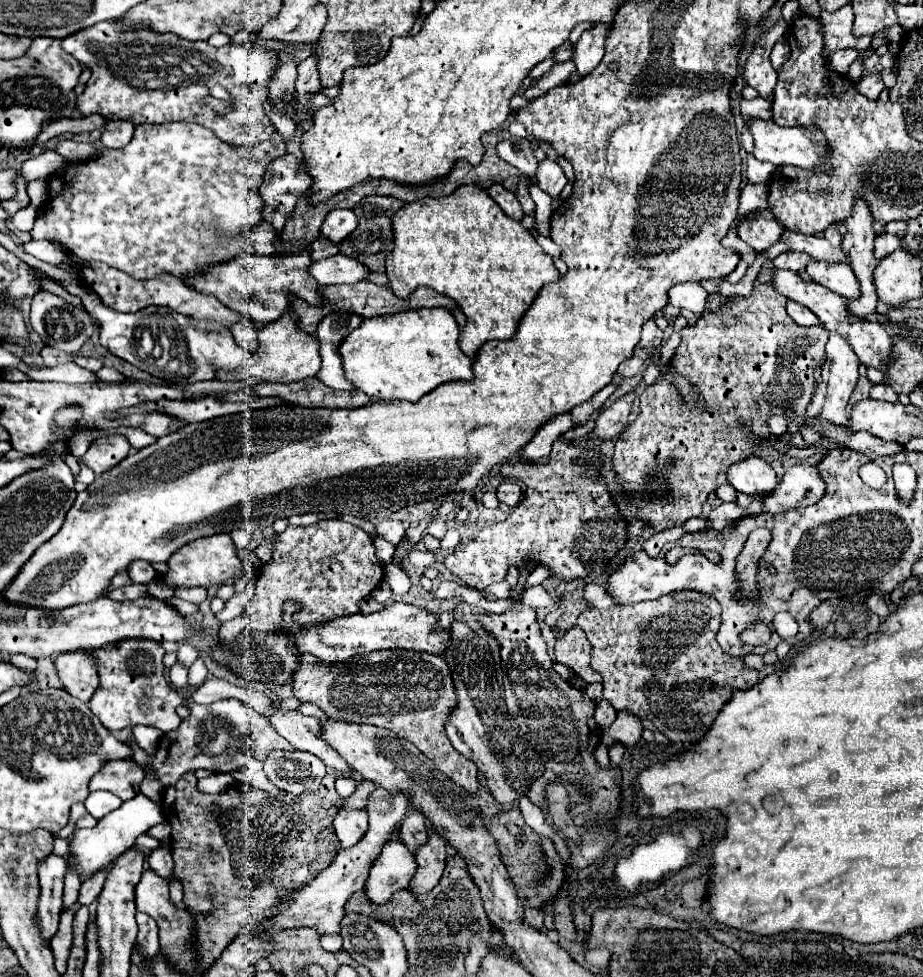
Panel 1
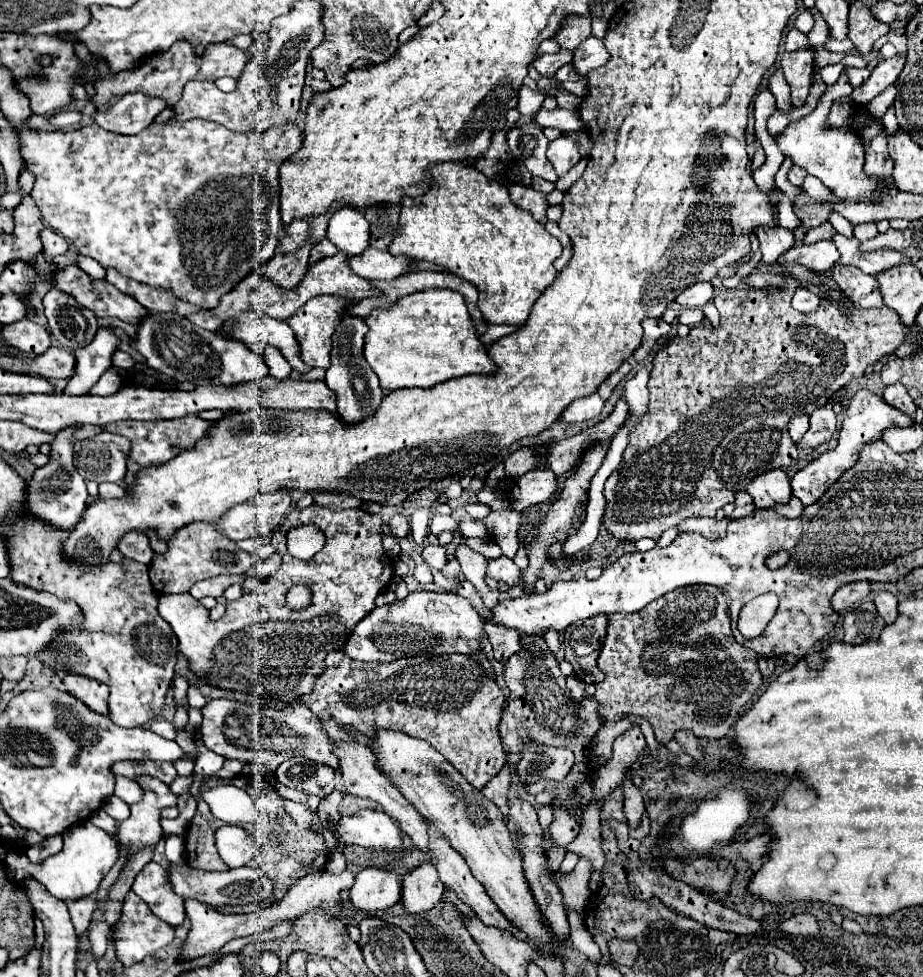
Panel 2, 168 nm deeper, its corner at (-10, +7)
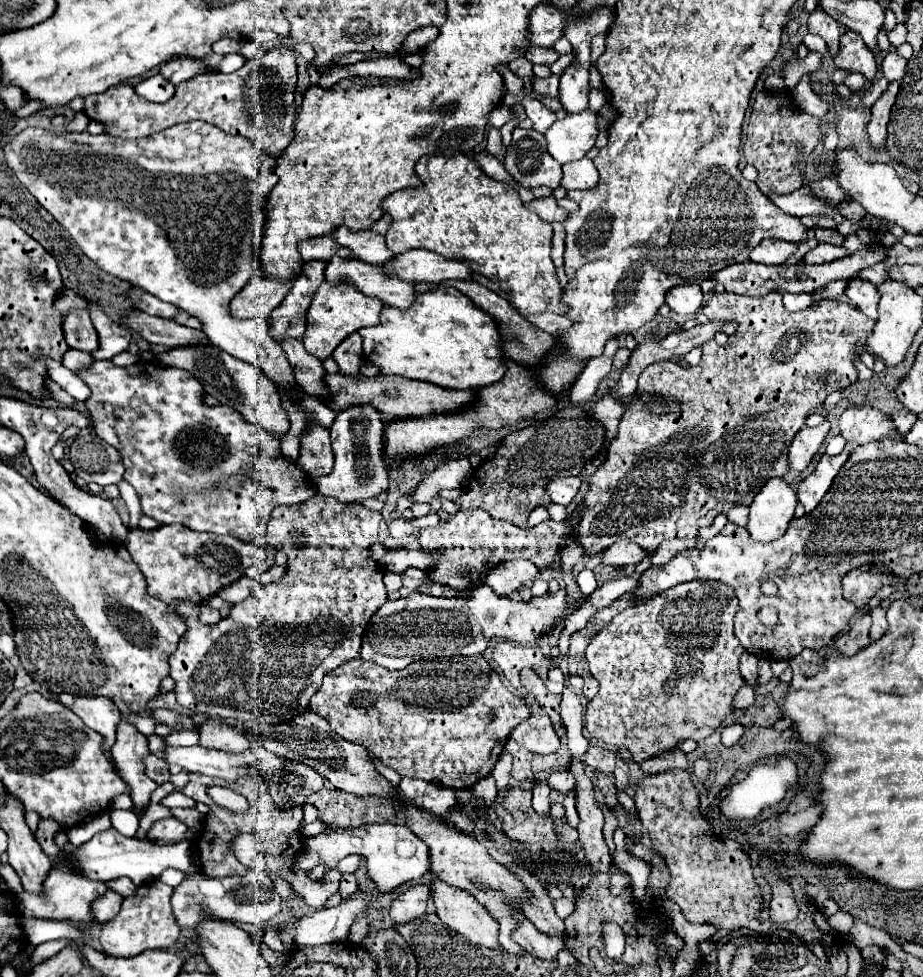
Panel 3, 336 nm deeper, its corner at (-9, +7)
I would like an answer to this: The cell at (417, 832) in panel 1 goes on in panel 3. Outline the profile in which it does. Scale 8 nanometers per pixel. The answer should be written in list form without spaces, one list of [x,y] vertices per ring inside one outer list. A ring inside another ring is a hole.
[[[522,919],[522,925],[514,931],[514,941],[532,957],[554,961],[558,951],[564,949],[564,941],[560,937],[552,937],[546,933],[540,933],[530,919]]]

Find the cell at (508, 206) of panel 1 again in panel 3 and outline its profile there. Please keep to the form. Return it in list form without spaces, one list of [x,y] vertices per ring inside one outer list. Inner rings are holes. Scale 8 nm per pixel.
[[[552,195],[546,197],[546,199],[534,199],[534,201],[528,203],[526,207],[528,207],[532,213],[536,213],[540,219],[548,221],[548,223],[554,223],[554,221],[566,221],[568,215],[570,215],[566,209],[558,207],[558,203],[556,203],[556,199],[554,199]]]

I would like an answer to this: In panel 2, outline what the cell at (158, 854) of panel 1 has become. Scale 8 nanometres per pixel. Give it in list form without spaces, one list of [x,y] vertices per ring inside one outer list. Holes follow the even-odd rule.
[[[171,863],[169,865],[169,879],[173,885],[173,891],[177,895],[193,897],[203,901],[209,907],[223,907],[223,905],[251,905],[251,903],[261,903],[269,899],[271,895],[271,881],[261,869],[253,867],[237,867],[237,869],[227,869],[221,873],[215,871],[201,871],[193,869],[187,863]]]

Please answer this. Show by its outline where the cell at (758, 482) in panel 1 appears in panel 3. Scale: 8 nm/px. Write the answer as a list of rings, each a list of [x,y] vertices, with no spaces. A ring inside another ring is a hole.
[[[778,477],[768,481],[750,505],[750,519],[746,527],[750,537],[760,543],[770,543],[782,537],[794,517],[796,505],[796,493],[788,487],[788,483]]]

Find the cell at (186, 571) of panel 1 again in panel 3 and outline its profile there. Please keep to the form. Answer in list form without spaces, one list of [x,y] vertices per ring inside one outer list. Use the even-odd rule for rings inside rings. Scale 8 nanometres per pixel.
[[[160,525],[158,529],[144,531],[130,529],[126,549],[138,563],[148,583],[148,595],[164,603],[192,601],[202,605],[220,589],[232,585],[244,575],[244,569],[266,561],[266,549],[256,543],[242,543],[234,537],[220,537],[214,533],[192,531],[184,525]]]

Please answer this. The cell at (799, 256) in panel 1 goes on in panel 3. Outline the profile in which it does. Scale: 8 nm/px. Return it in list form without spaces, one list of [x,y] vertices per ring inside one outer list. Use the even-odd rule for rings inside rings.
[[[822,243],[822,245],[816,245],[812,251],[806,253],[804,261],[810,265],[810,263],[830,263],[830,261],[836,261],[836,259],[842,259],[846,257],[846,249],[844,247],[836,247],[836,245],[828,245],[828,243]]]

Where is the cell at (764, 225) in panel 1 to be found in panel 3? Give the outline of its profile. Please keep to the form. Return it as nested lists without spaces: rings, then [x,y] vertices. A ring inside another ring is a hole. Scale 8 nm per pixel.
[[[766,239],[758,247],[752,249],[750,259],[754,263],[764,263],[764,265],[782,265],[796,249],[798,249],[798,245],[790,245],[786,241]]]

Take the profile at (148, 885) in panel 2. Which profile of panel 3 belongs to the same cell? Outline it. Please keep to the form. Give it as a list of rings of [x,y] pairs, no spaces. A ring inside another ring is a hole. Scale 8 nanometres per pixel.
[[[114,879],[114,881],[108,881],[106,887],[112,889],[112,891],[116,891],[122,897],[130,897],[130,893],[134,893],[134,889],[136,889],[130,879]]]

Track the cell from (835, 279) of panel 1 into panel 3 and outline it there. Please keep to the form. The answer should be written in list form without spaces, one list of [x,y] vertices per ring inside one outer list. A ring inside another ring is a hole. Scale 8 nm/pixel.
[[[852,279],[846,287],[846,297],[870,319],[878,317],[878,301],[880,301],[880,293],[876,289],[876,285],[862,281],[862,279]]]

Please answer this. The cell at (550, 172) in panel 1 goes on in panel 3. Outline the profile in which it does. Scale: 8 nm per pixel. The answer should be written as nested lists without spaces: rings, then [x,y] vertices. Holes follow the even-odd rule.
[[[584,109],[580,113],[566,115],[564,119],[556,119],[548,133],[548,153],[558,163],[568,163],[582,159],[598,137],[598,113],[592,109]]]

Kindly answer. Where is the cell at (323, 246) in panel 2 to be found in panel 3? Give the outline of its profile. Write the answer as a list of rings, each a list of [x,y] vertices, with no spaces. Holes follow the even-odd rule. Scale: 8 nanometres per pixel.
[[[310,261],[304,265],[304,273],[294,281],[294,287],[286,295],[286,299],[276,307],[268,317],[270,335],[278,341],[286,337],[302,339],[306,331],[306,311],[310,307],[312,295],[324,281],[324,267],[322,261]]]

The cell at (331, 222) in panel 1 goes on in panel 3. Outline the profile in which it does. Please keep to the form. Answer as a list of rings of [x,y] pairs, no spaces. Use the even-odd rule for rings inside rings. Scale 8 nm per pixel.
[[[338,229],[338,233],[332,235],[334,241],[338,241],[342,247],[348,247],[350,251],[356,253],[358,259],[366,263],[378,263],[384,265],[392,261],[396,255],[386,247],[384,237],[374,233],[374,231],[362,231],[362,233],[350,233],[348,229]]]

